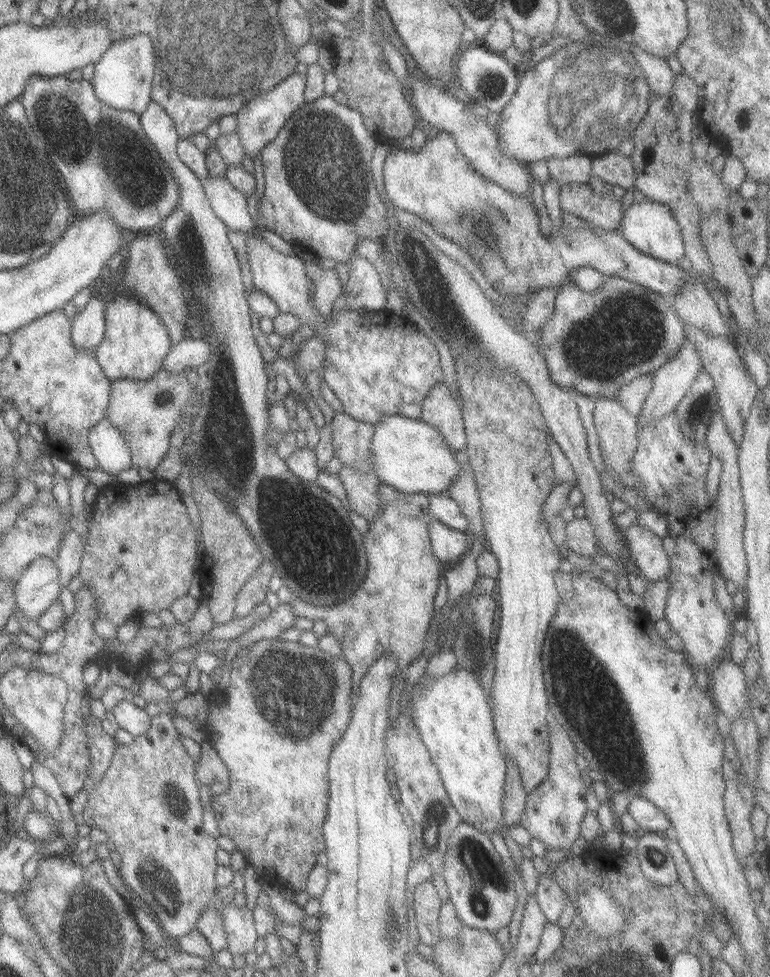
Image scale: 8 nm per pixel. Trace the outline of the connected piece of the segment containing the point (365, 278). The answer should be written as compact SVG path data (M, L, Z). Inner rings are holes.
M353 254L347 265L348 280L342 285L341 294L333 301L332 312L385 310L386 295L373 265L364 257L354 257Z

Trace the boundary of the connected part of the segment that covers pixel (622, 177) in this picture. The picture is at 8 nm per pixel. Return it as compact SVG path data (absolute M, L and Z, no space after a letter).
M609 152L591 159L592 175L597 176L608 187L619 186L625 191L635 184L635 171L629 156L619 152Z

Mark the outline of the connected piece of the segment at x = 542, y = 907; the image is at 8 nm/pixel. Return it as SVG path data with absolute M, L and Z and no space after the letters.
M544 873L539 875L538 878L533 895L537 906L546 923L557 922L565 906L565 894L550 874Z

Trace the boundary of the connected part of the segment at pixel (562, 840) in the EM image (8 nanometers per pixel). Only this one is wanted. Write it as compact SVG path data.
M559 730L548 731L549 760L547 778L535 790L528 793L525 810L521 815L521 825L533 838L542 842L547 850L562 852L577 840L580 824L586 813L584 796L587 787L581 779L581 772L574 762L575 752L567 734Z

